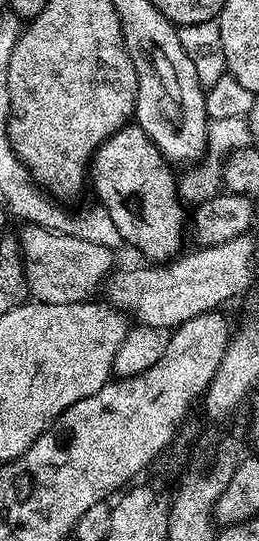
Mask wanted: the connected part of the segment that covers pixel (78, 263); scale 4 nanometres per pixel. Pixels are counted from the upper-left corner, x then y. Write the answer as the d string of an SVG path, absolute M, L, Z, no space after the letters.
M37 224L26 225L23 233L18 233L17 239L23 250L23 273L27 279L28 293L40 304L72 304L87 302L92 299L95 291L104 287L111 273L116 271L116 253L105 246L97 246L97 242L85 242L85 238L77 238L69 234L54 232Z

